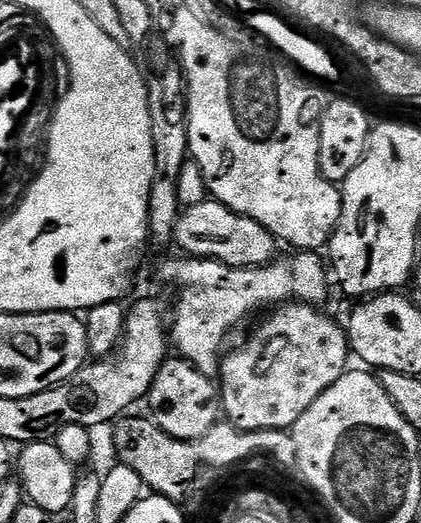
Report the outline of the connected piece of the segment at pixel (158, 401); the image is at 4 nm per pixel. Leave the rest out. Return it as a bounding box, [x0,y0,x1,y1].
[146,358,222,440]

